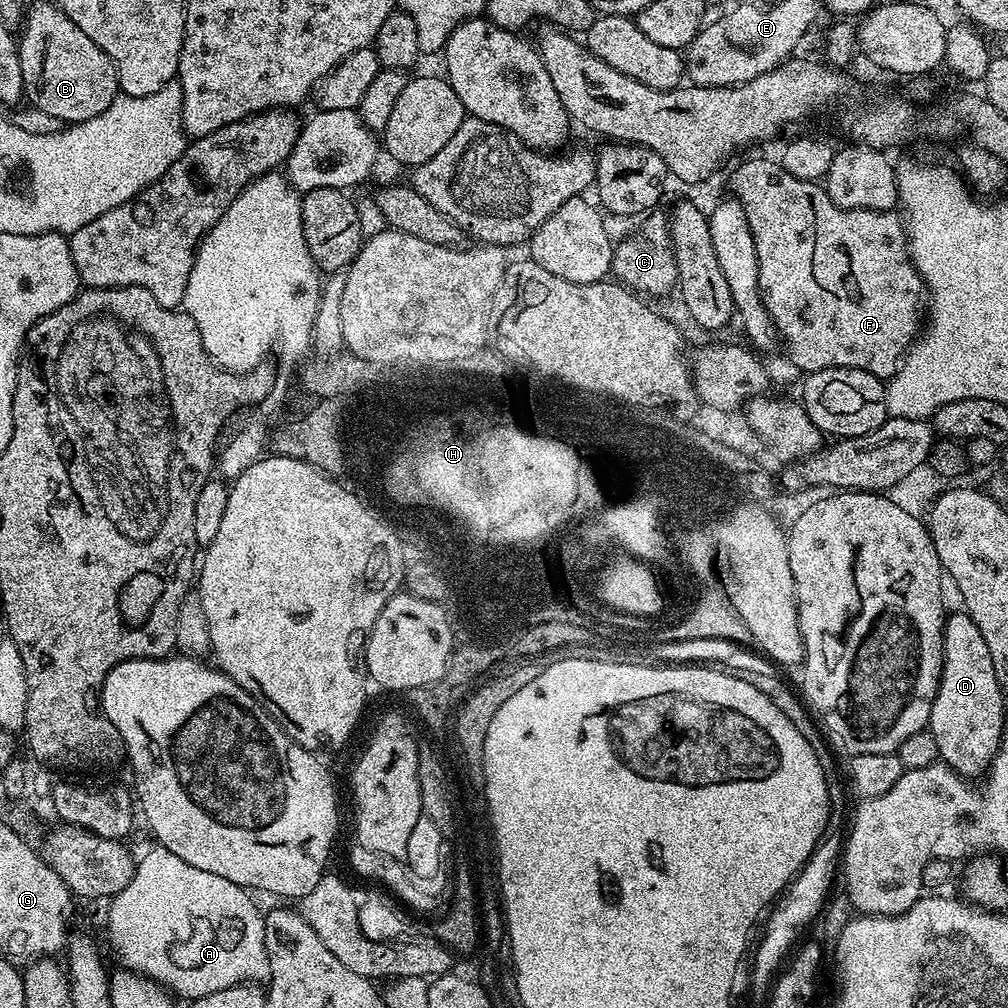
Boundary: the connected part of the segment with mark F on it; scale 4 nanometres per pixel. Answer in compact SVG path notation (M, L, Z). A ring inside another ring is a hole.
M775 159L748 160L745 164L738 165L732 176L732 188L736 191L733 192L735 199L739 200L746 210L746 218L754 234L754 246L760 267L760 297L774 322L782 348L784 344L789 358L792 359L789 360L791 367L800 369L804 374L827 368L857 368L881 378L893 376L902 357L917 339L918 325L926 308L924 279L908 257L908 238L903 219L895 211L874 212L870 208L840 208L828 197L827 188L811 180L794 178L794 174L786 174L784 167Z

